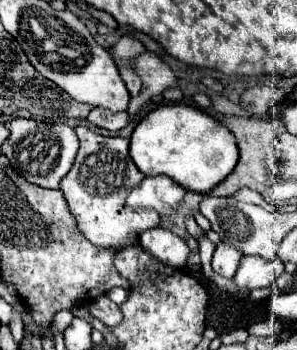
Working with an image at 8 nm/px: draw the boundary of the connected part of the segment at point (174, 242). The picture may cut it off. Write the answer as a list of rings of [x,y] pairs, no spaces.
[[[150,228],[148,232],[142,232],[140,244],[144,250],[148,250],[152,256],[156,256],[160,262],[172,266],[172,268],[184,268],[188,260],[188,246],[186,242],[164,228]]]

